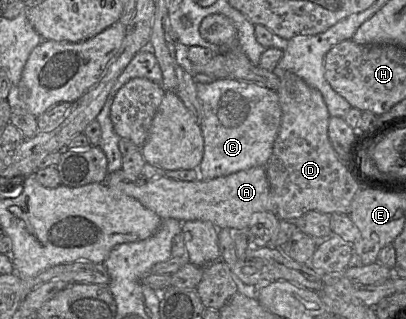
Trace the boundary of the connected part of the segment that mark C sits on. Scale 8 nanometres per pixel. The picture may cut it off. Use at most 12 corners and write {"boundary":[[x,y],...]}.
{"boundary":[[233,78],[195,83],[199,180],[265,166],[276,91]]}

